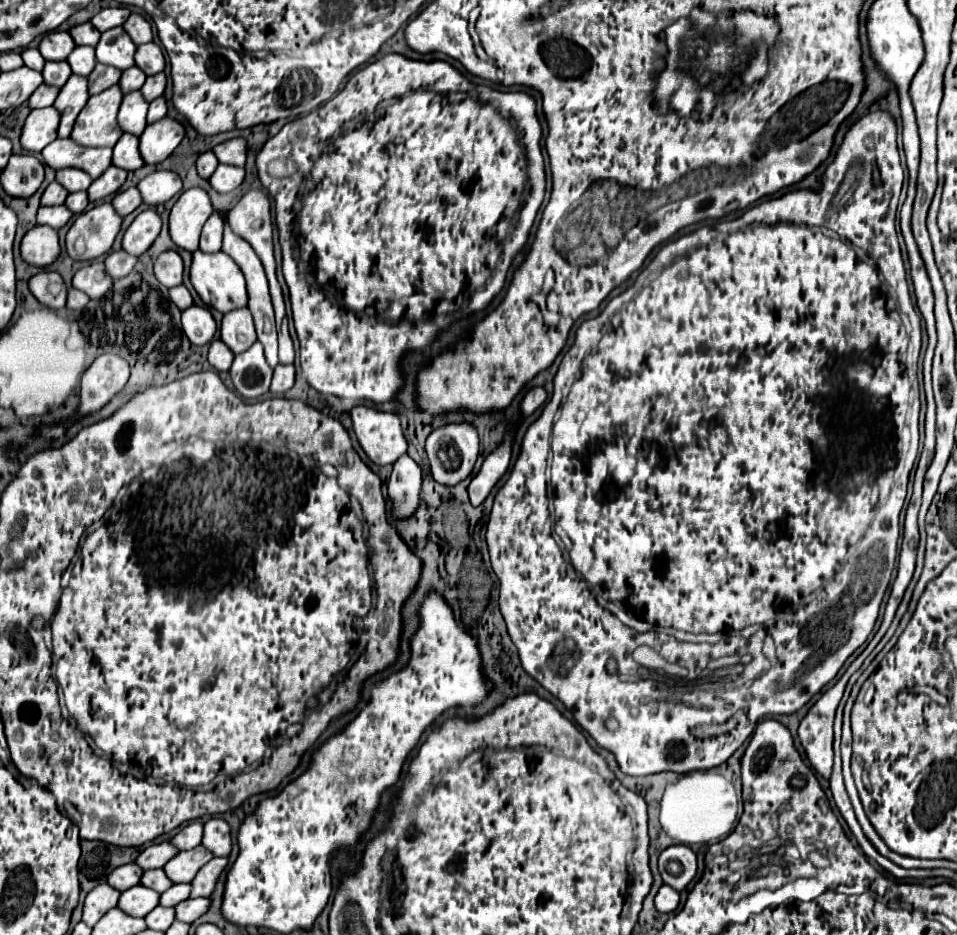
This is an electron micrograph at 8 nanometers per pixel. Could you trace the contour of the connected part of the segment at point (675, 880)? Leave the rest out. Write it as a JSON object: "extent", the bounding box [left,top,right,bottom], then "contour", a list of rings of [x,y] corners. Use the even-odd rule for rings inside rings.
{"extent":[658,845,696,891],"contour":[[[686,845],[666,847],[658,857],[658,869],[666,885],[682,891],[696,875],[696,853]]]}

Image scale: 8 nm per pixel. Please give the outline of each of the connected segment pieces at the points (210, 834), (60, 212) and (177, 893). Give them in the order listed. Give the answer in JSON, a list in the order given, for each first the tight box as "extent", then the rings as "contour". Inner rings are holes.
[{"extent":[202,817,232,857],"contour":[[[212,817],[210,821],[204,823],[204,841],[202,845],[210,849],[214,857],[228,857],[232,849],[232,839],[230,839],[230,827],[224,819]]]},{"extent":[36,205,72,229],"contour":[[[64,205],[60,207],[40,207],[36,213],[36,221],[38,225],[48,225],[52,229],[60,229],[62,225],[68,223],[68,219],[72,217],[72,213],[68,209],[64,209]]]},{"extent":[160,885,190,907],"contour":[[[172,885],[172,889],[166,889],[166,893],[160,895],[160,905],[174,907],[176,903],[188,899],[188,895],[190,895],[190,885]]]}]

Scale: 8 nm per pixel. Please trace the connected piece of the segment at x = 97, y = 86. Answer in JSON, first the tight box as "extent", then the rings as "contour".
{"extent":[88,63,120,95],"contour":[[[96,63],[94,71],[88,75],[88,93],[96,95],[96,93],[116,85],[118,79],[120,79],[120,69],[112,69],[108,65]]]}

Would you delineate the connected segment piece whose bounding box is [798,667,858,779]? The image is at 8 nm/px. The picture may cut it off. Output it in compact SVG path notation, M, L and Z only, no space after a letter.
M848 667L848 671L838 679L834 687L830 687L806 713L798 727L798 739L804 747L804 753L818 775L830 779L832 775L832 723L836 707L842 699L844 687L850 675L858 667Z

